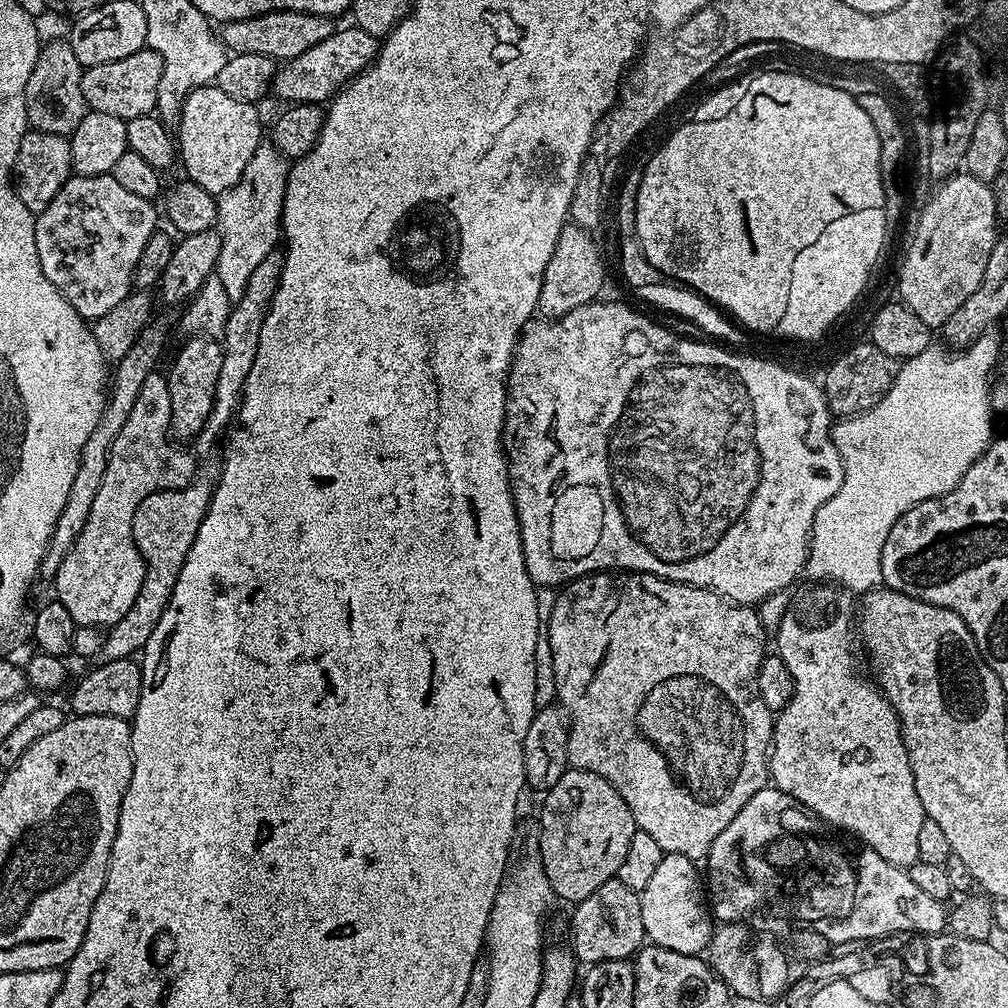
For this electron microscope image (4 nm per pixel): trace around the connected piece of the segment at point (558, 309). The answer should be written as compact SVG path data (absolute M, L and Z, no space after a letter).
M566 226L562 230L542 278L538 309L541 317L565 316L570 314L570 310L578 310L578 306L592 303L603 293L600 291L604 288L604 264L600 261L600 252L595 242L588 236L591 235L585 229L575 226Z

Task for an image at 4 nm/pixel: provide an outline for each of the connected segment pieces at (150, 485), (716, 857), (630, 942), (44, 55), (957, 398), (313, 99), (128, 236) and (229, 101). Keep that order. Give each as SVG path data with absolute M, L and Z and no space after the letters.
M154 371L146 378L146 382L142 382L142 390L138 390L134 407L130 409L122 430L118 430L114 446L110 446L110 462L106 462L106 474L102 474L102 486L98 486L94 506L90 506L90 518L86 518L82 534L78 534L70 554L66 554L54 581L55 599L60 600L66 610L70 610L70 618L74 618L79 627L107 630L130 610L130 606L134 606L134 598L138 598L138 590L144 581L144 559L132 537L134 510L138 510L138 502L150 494L158 490L185 488L192 481L196 469L195 455L173 439L170 435L171 427L168 377Z
M766 786L762 790L758 790L758 794L754 794L754 798L750 798L750 802L746 802L746 806L742 806L742 810L738 810L738 814L734 814L734 822L730 822L730 826L726 826L726 830L722 830L722 834L718 834L718 838L714 838L714 846L710 846L710 850L708 851L707 857L706 857L706 865L708 864L708 880L706 876L706 896L709 901L713 901L716 903L716 909L711 911L711 915L715 917L717 921L720 922L740 922L745 919L743 917L747 914L748 911L755 909L757 907L756 905L756 889L753 887L748 887L747 884L744 884L744 881L740 881L739 876L741 876L741 870L740 866L743 864L743 862L746 860L746 858L752 858L755 857L756 852L760 849L767 849L770 842L775 841L777 838L783 837L785 833L788 834L796 834L799 833L801 830L806 830L802 828L816 828L821 827L822 821L820 817L809 815L807 811L801 810L794 798L790 798L790 794L786 794L782 790L778 790L775 788L775 786Z
M618 879L607 880L590 894L590 898L579 901L572 912L572 940L570 947L573 956L581 965L591 966L598 962L628 960L644 947L646 937L642 922L641 893L622 886Z
M67 39L52 40L41 47L38 62L34 62L34 70L30 70L30 78L26 82L26 114L29 129L71 137L74 130L78 130L78 122L82 122L84 113L89 111L88 103L82 98L82 74L78 58L74 58L74 50Z
M985 334L967 345L966 350L944 348L933 346L903 361L890 390L874 407L833 423L832 441L844 463L844 481L834 498L825 502L814 518L806 565L807 575L812 575L813 581L831 582L852 594L881 587L884 584L882 546L886 546L894 522L906 510L918 506L918 502L954 490L966 470L993 443L992 386L1002 356L999 342L992 334Z
M355 26L337 27L330 34L330 38L326 38L326 42L318 42L318 46L310 46L310 50L306 50L298 58L281 63L276 69L271 91L274 96L276 92L278 99L288 100L284 102L289 105L323 105L331 101L359 72L366 71L376 59L377 51L377 37Z
M111 174L69 176L62 190L54 194L50 206L36 216L38 262L42 262L42 274L50 278L62 298L66 298L66 302L78 310L83 320L91 322L102 318L102 314L114 310L114 306L118 306L118 302L133 291L132 271L134 266L138 266L138 257L146 242L150 242L150 234L157 231L156 216L158 220L158 208L153 201L130 194L130 190L125 190Z
M215 86L195 88L180 107L178 160L184 163L183 175L217 198L231 190L262 143L258 109L256 104L238 102L238 98L222 94Z

